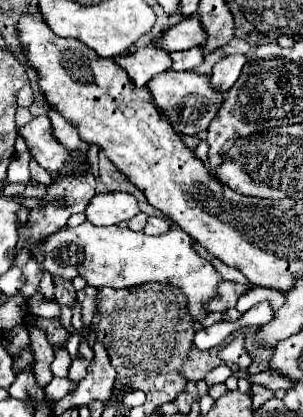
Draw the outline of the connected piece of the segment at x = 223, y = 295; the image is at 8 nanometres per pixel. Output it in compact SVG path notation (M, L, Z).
M222 282L218 286L218 294L214 302L208 302L208 310L226 310L226 306L236 306L236 300L240 294L244 294L248 288L242 284L232 284L232 282Z

